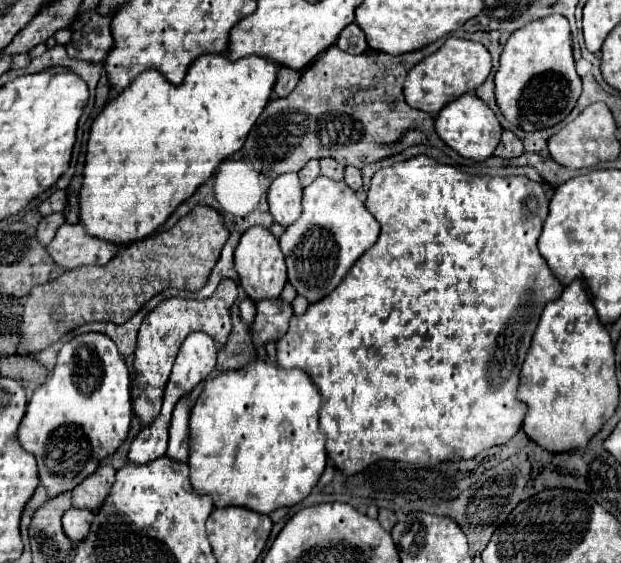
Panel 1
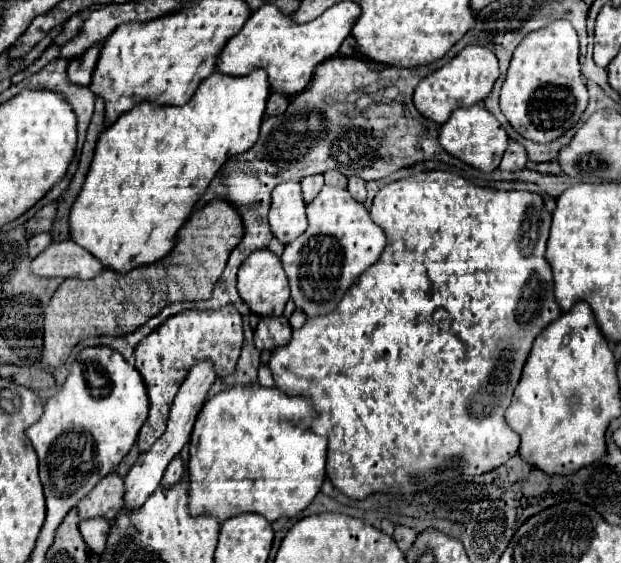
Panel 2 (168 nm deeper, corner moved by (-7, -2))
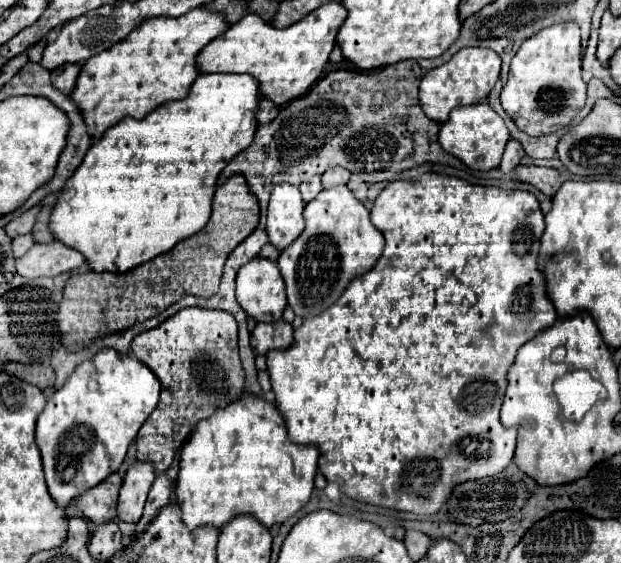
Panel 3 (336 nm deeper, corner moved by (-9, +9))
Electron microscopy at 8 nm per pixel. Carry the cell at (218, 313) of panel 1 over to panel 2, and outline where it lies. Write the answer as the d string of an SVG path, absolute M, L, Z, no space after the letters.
M223 306L219 310L185 310L181 314L175 314L135 346L135 368L141 372L151 400L149 418L145 420L137 440L139 452L147 452L165 432L169 408L183 380L187 378L189 368L201 360L209 360L215 366L217 376L225 378L235 370L241 344L241 316L233 306Z

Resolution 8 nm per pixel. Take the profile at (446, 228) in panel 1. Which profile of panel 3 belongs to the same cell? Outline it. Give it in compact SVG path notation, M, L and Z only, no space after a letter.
M421 173L415 179L397 179L387 183L371 207L371 223L385 235L385 249L379 261L365 275L355 277L345 289L343 297L327 307L323 313L305 317L303 325L295 329L295 341L289 349L271 349L267 353L267 371L275 393L275 405L285 417L289 437L301 445L317 445L321 451L319 471L327 481L339 483L341 491L357 501L391 507L399 511L431 515L441 509L453 485L501 473L515 453L515 429L507 429L499 421L499 409L507 389L507 371L515 361L521 345L537 335L537 331L553 325L557 311L547 297L545 275L539 269L539 245L545 231L545 215L539 201L529 191L509 191L501 187L471 185L465 179L443 173Z

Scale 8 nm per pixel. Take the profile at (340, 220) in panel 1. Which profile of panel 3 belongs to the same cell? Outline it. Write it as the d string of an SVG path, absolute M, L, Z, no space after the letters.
M347 185L323 189L317 199L313 199L305 205L303 215L305 215L305 221L307 221L303 233L287 249L281 251L277 265L279 265L283 279L285 279L285 285L287 285L289 305L293 307L295 315L305 319L305 317L317 315L323 309L327 309L329 305L333 305L341 297L341 293L345 291L349 281L367 273L377 263L377 259L381 257L385 239L383 239L383 233L371 223L369 209L351 193L351 189Z

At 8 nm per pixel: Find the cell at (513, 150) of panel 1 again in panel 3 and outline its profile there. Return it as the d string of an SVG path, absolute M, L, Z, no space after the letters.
M509 139L507 147L505 147L505 153L503 153L503 159L501 159L499 169L501 169L503 173L509 173L511 169L515 169L515 167L519 165L519 161L521 161L521 157L523 157L523 155L525 155L525 151L523 151L521 143L519 143L519 141L515 141L515 139Z

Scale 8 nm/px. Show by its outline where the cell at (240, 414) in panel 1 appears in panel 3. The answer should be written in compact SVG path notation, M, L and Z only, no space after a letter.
M243 393L237 401L229 403L223 409L217 409L211 417L199 421L193 427L191 439L181 451L175 487L181 519L189 529L197 529L199 525L223 527L227 521L241 513L257 517L267 527L271 527L273 523L283 523L309 501L315 487L313 479L317 473L319 455L321 453L317 445L297 445L291 441L285 419L273 403L265 401L259 395Z

